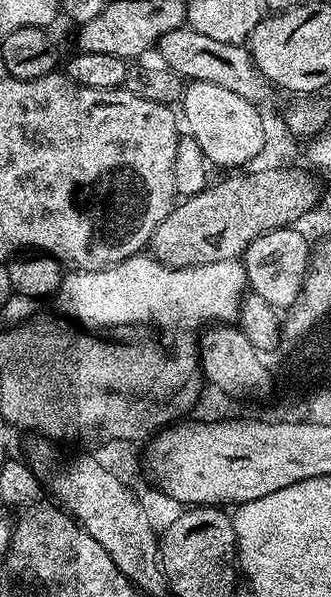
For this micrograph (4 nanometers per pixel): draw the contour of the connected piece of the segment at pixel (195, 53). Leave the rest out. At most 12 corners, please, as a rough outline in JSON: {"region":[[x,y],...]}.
{"region":[[191,28],[162,40],[163,65],[253,102],[272,98],[247,45]]}

